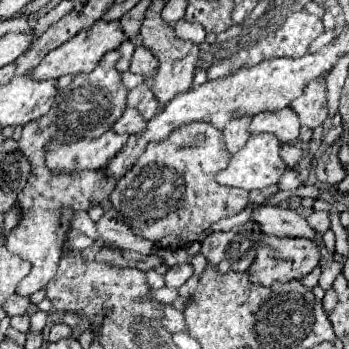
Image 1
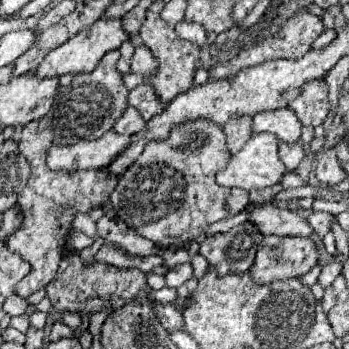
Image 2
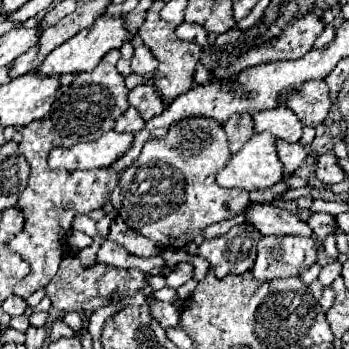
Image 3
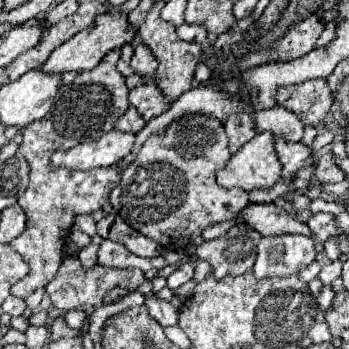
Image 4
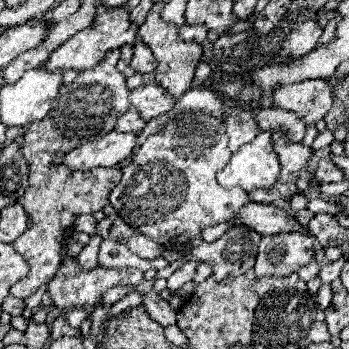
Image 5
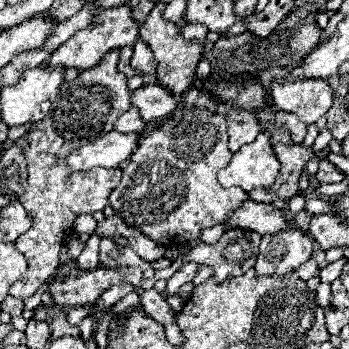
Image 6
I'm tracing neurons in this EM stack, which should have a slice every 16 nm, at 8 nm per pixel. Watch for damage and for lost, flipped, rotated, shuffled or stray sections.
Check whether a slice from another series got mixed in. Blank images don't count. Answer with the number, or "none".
none

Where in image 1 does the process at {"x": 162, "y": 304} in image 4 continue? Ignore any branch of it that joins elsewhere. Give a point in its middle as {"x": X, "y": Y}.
{"x": 173, "y": 321}

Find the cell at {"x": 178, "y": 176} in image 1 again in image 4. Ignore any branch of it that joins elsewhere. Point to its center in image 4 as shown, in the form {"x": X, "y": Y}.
{"x": 170, "y": 193}

